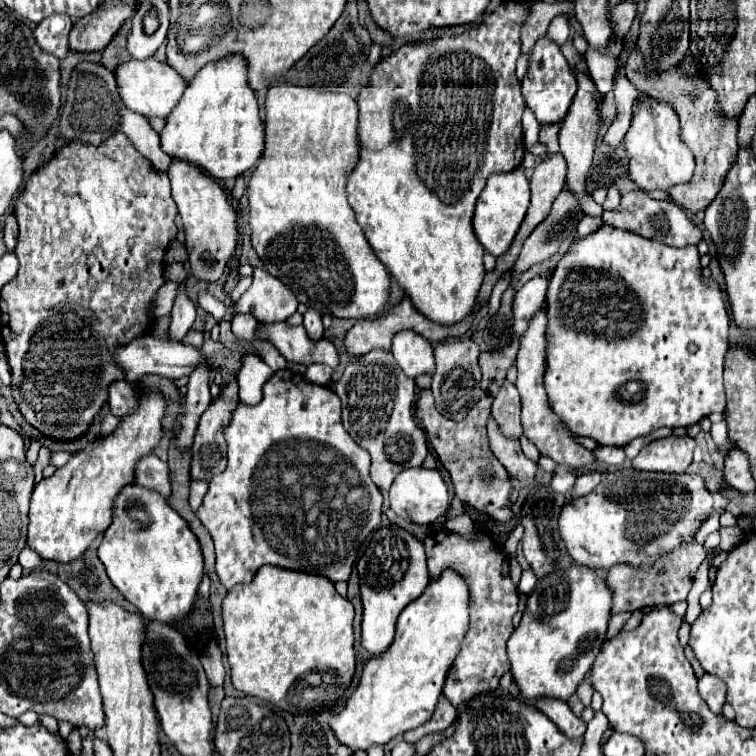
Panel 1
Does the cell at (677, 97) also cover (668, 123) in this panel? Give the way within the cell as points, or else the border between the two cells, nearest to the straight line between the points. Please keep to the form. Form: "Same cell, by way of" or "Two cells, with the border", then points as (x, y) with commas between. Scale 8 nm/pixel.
Two cells, with the border (651, 97), (666, 102), (678, 113), (683, 143), (688, 145), (688, 148), (690, 148), (695, 156), (694, 172)

